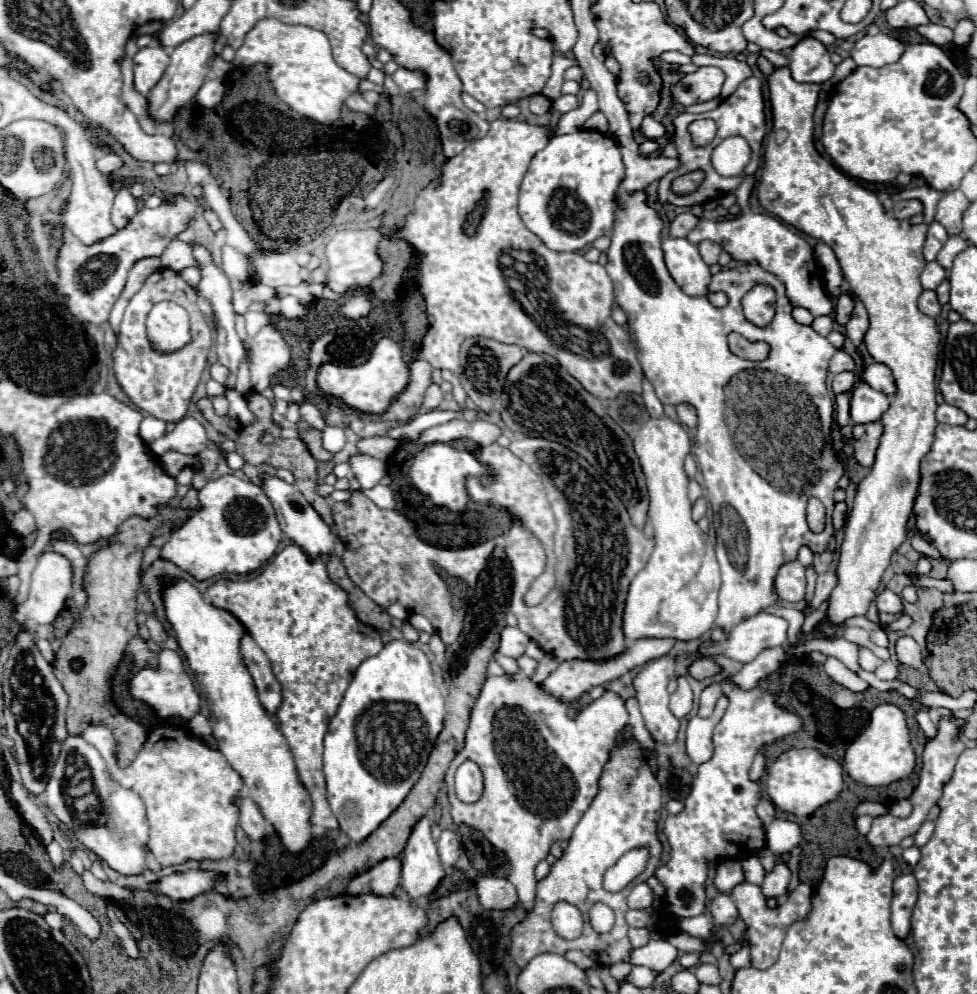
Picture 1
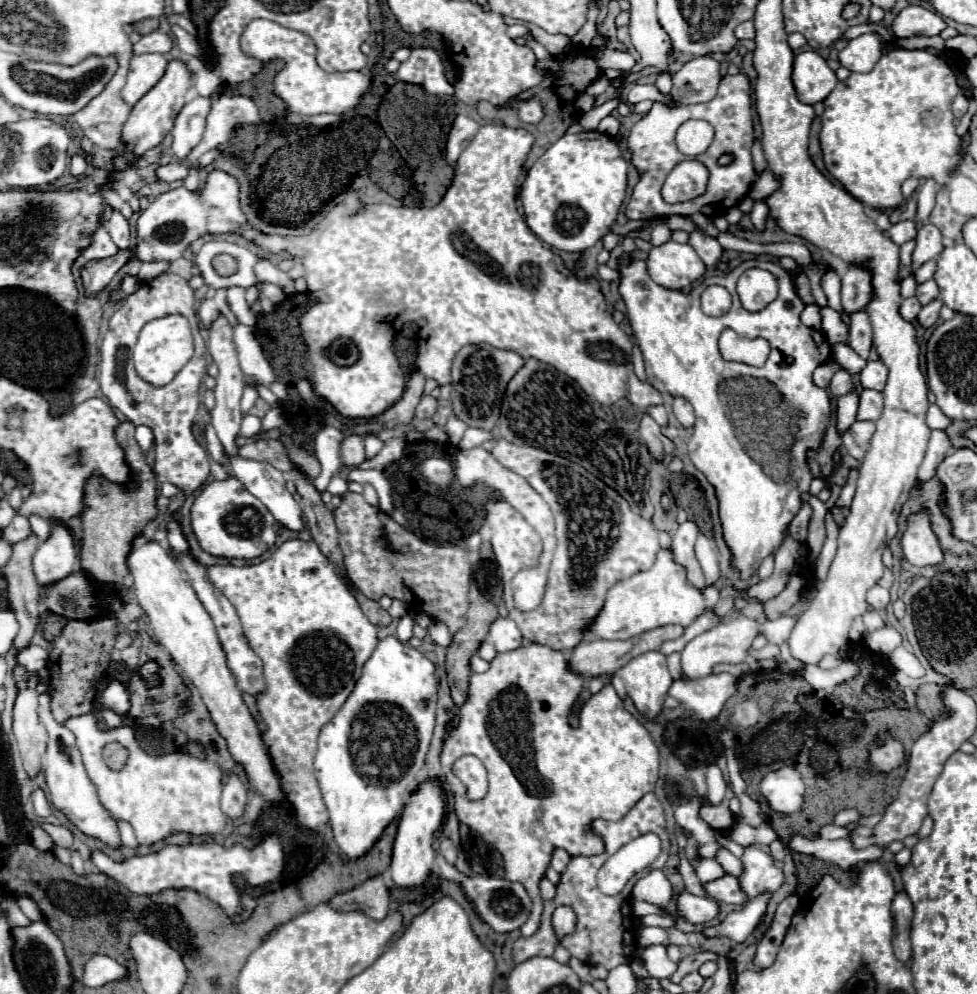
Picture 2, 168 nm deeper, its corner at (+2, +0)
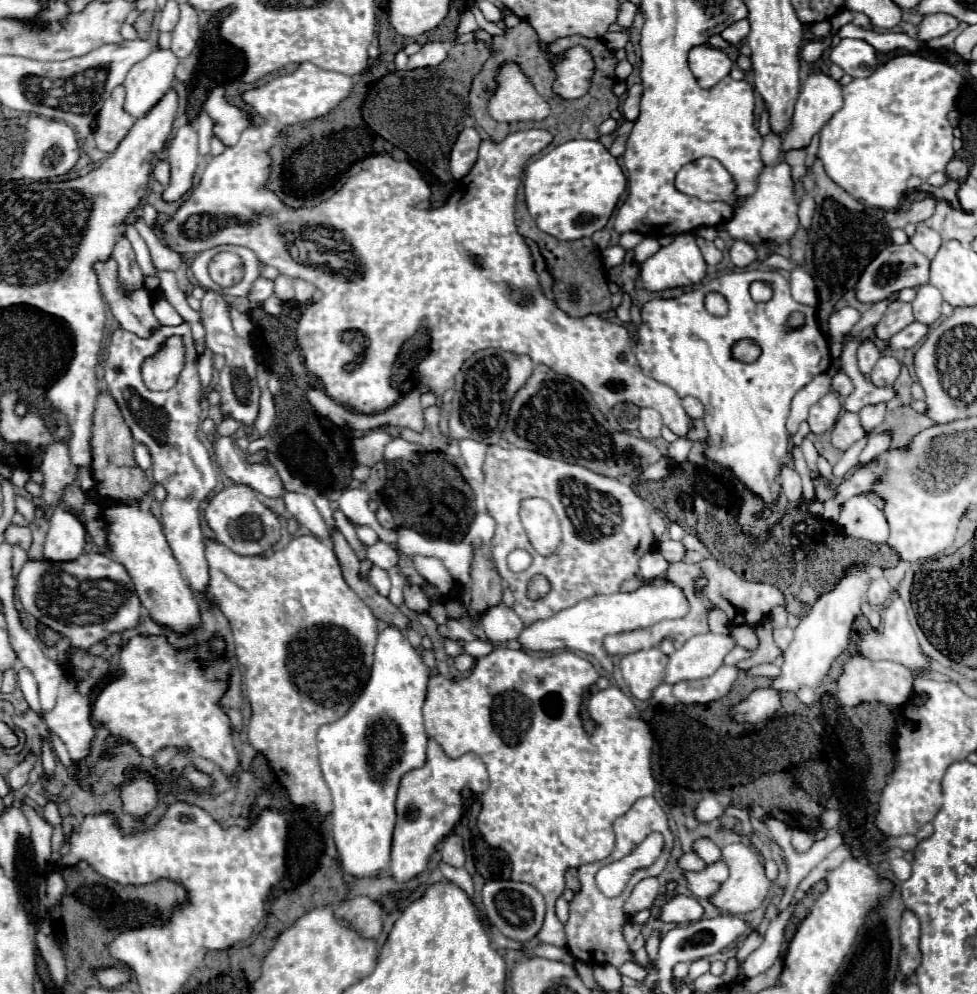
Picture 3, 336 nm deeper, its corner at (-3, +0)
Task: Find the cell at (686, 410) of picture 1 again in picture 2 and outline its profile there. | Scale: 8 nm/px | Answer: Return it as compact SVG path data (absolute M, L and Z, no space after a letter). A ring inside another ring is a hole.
M676 397L674 403L672 403L672 411L674 411L676 419L678 419L684 427L692 427L692 425L694 425L694 409L692 409L692 405L690 405L686 399Z

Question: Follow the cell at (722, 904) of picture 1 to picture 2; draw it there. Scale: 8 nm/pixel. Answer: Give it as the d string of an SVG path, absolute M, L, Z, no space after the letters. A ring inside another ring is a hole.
M682 893L678 897L678 915L690 923L706 923L718 917L720 905L710 897L696 897L690 893Z

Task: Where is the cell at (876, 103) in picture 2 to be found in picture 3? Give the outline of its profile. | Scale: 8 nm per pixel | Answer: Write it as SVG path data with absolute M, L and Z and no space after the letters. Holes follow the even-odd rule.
M899 55L881 65L873 75L843 85L843 107L823 127L817 151L831 181L871 207L881 207L885 211L895 209L911 175L927 179L931 173L945 171L945 165L953 159L953 127L947 121L947 113L955 105L959 87L961 75L951 65L917 55Z

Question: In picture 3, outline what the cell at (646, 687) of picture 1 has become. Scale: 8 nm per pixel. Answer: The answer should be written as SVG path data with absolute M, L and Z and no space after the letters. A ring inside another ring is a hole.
M659 647L635 651L631 655L623 655L619 667L631 693L637 699L647 701L651 699L651 691L663 683L667 655Z

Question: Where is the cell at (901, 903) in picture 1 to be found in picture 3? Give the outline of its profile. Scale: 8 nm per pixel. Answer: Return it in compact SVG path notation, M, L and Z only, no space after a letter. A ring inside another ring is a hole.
M903 913L901 921L901 973L909 977L921 963L921 951L919 951L919 919L911 913Z

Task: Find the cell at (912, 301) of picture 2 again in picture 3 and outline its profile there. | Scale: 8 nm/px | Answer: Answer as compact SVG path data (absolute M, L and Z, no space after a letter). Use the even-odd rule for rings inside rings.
M891 303L887 311L883 313L881 321L873 327L875 339L887 341L891 335L899 333L905 329L909 323L913 323L913 313L911 313L911 303Z

